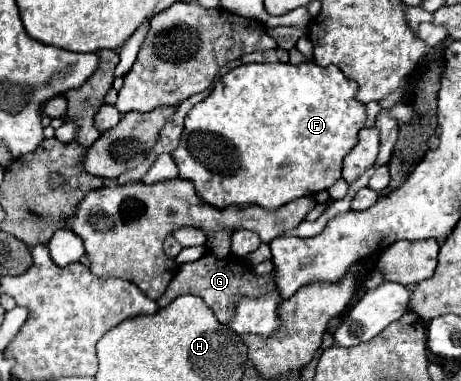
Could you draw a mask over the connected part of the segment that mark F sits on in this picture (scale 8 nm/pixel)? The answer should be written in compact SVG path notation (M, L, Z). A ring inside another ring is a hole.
M301 62L301 64L241 64L227 74L221 76L219 82L215 82L213 92L199 104L195 104L189 114L185 116L185 130L181 136L181 142L175 152L171 152L177 168L179 168L179 178L187 178L195 184L197 196L215 208L229 208L229 206L249 206L257 204L265 210L277 210L283 204L301 198L301 196L311 196L321 190L327 190L337 178L341 178L341 162L343 156L357 144L357 132L365 126L365 104L355 100L357 84L353 84L337 66L327 66L321 68L315 62Z

